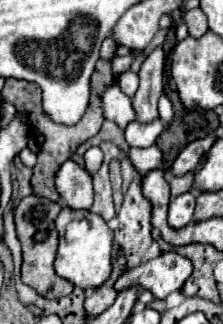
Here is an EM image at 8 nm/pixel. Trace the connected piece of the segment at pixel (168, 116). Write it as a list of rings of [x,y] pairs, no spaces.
[[[166,95],[160,97],[160,103],[158,103],[158,115],[160,115],[160,119],[162,119],[166,125],[172,123],[172,103],[170,103],[170,99],[168,99]]]

